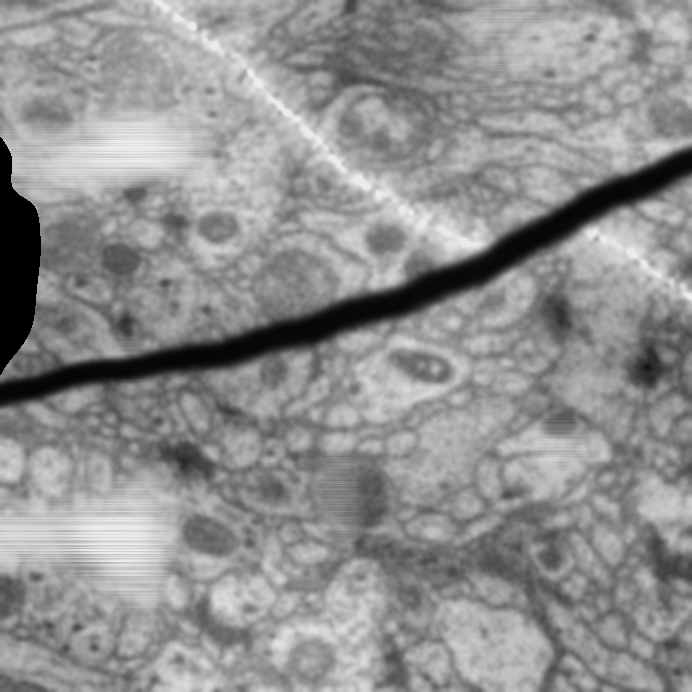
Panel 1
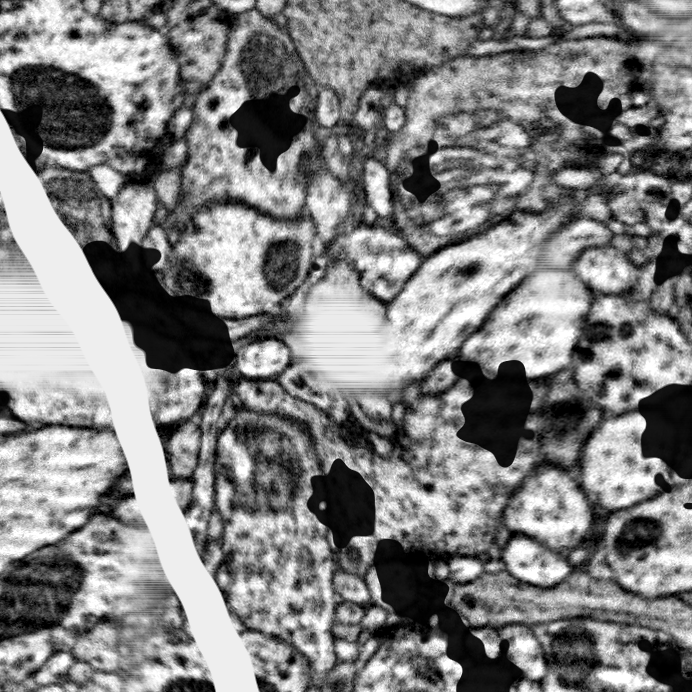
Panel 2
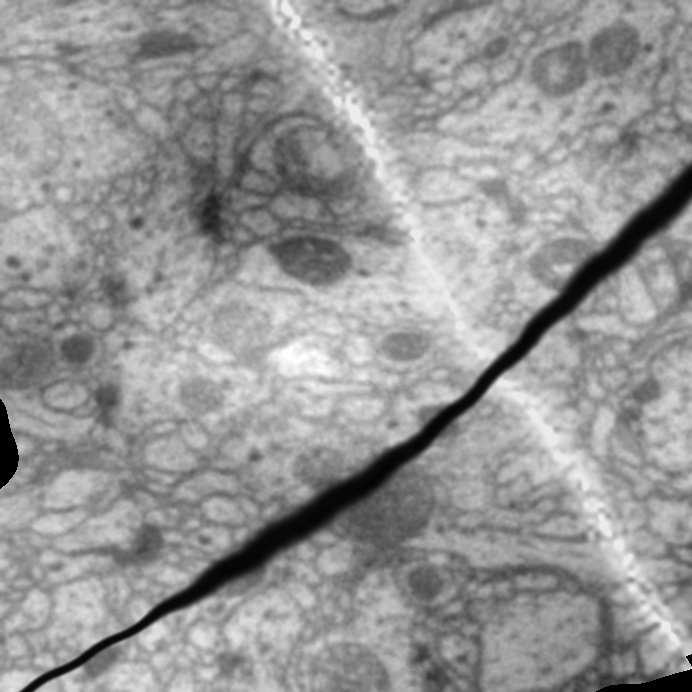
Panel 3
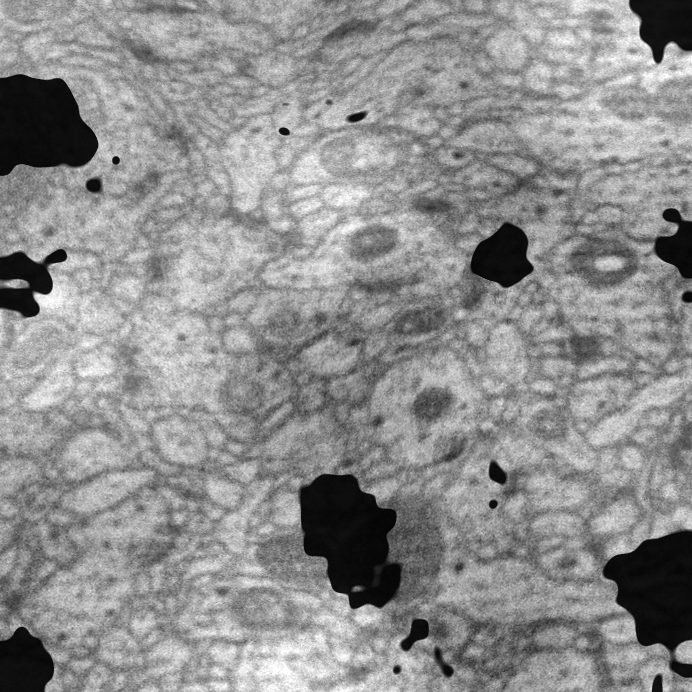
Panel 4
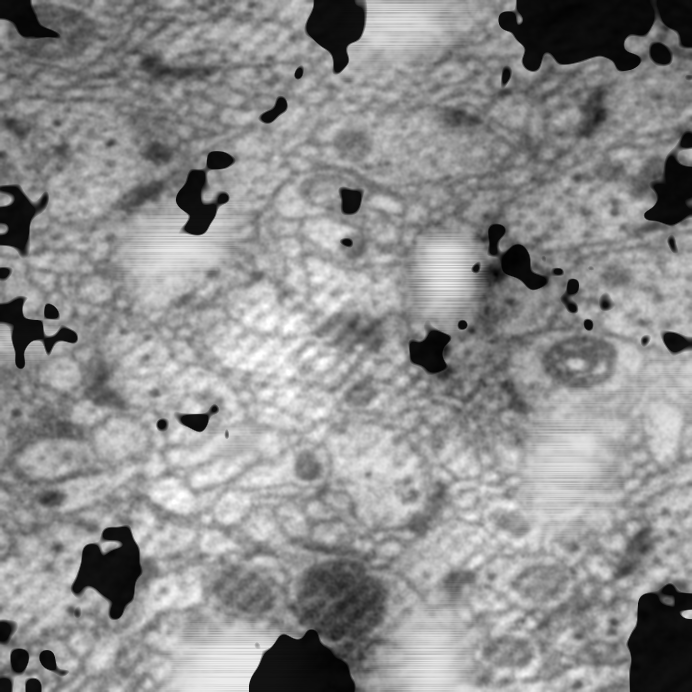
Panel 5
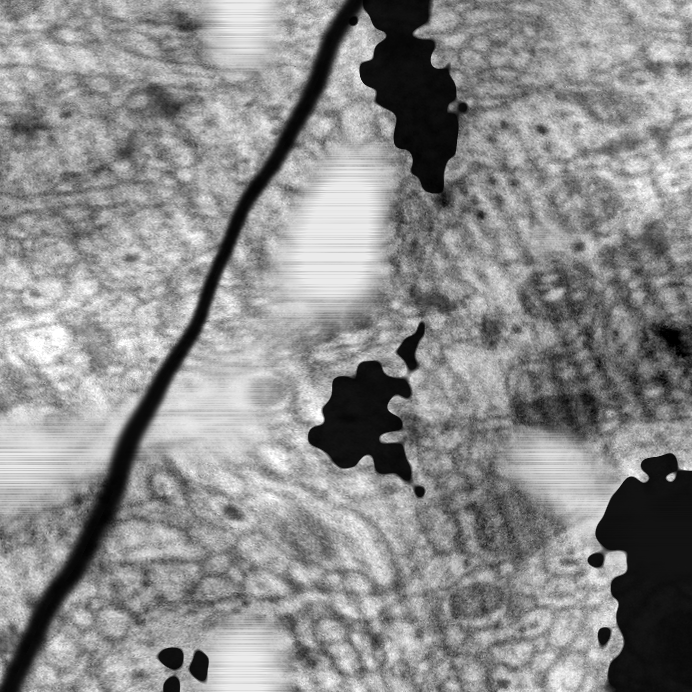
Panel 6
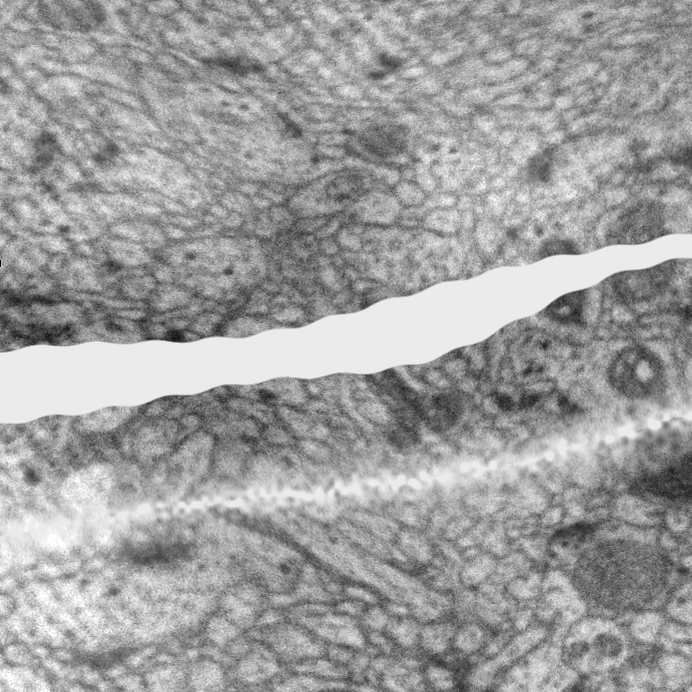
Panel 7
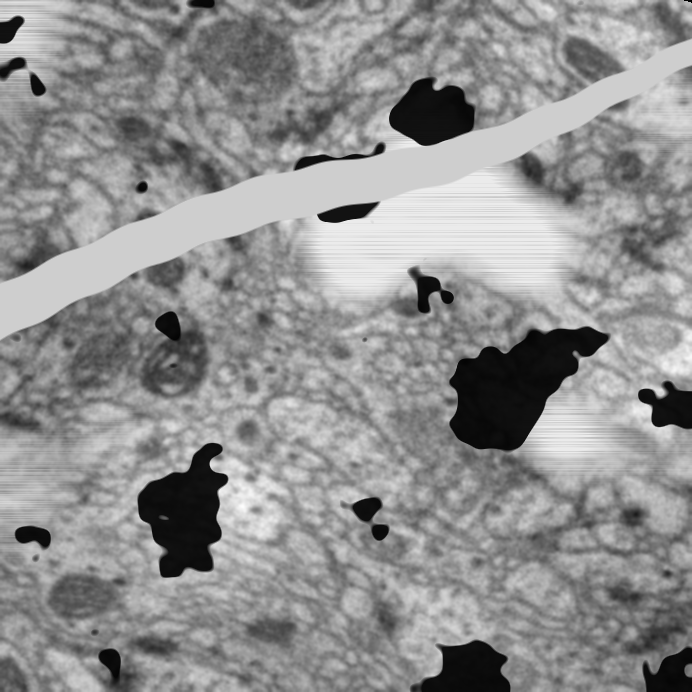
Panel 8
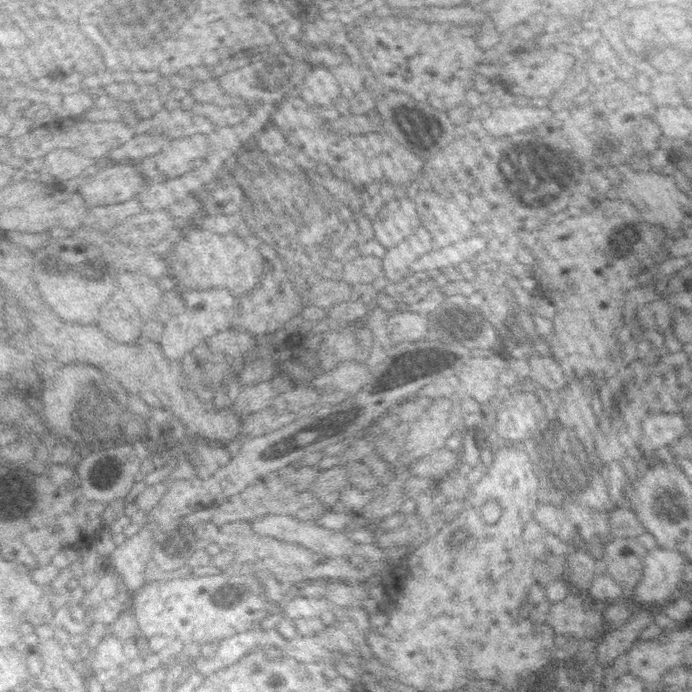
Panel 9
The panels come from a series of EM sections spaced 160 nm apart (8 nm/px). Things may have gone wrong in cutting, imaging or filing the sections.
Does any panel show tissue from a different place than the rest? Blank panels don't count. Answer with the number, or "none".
2

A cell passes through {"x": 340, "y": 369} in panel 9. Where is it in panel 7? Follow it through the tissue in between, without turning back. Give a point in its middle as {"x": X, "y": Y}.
{"x": 414, "y": 545}

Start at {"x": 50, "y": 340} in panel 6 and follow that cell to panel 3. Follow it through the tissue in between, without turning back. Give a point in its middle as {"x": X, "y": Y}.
{"x": 70, "y": 395}

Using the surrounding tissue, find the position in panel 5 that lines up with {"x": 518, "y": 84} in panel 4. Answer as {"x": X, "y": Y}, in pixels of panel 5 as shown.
{"x": 521, "y": 159}

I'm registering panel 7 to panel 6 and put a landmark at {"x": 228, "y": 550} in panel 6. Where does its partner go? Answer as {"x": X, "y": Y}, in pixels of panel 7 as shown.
{"x": 368, "y": 637}

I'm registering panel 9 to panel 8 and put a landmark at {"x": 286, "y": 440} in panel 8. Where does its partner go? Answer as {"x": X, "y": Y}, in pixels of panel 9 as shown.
{"x": 394, "y": 139}

